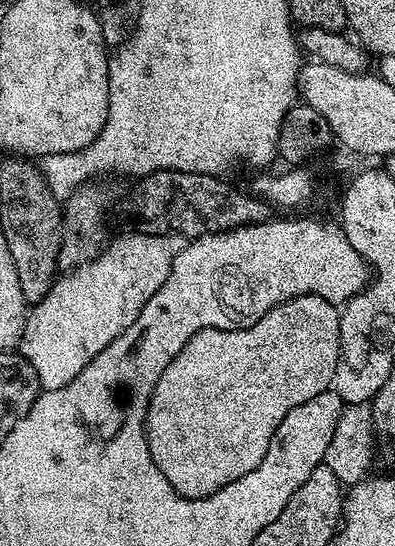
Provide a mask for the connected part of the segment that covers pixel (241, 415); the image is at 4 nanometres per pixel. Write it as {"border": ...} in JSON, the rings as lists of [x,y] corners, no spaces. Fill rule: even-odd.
{"border":[[[305,294],[270,309],[256,324],[246,329],[202,329],[190,337],[188,344],[177,353],[172,362],[164,364],[156,372],[154,388],[152,388],[150,402],[148,402],[148,412],[144,416],[144,438],[146,438],[144,460],[154,462],[154,480],[171,482],[177,491],[198,496],[215,490],[215,487],[228,484],[229,481],[236,480],[238,475],[256,468],[256,464],[260,464],[260,460],[264,458],[264,452],[268,450],[268,444],[271,443],[272,436],[275,434],[276,428],[279,427],[280,421],[284,420],[284,416],[292,408],[307,403],[315,396],[327,393],[327,390],[333,385],[336,364],[339,363],[340,318],[339,307],[331,299],[315,294]]]}

